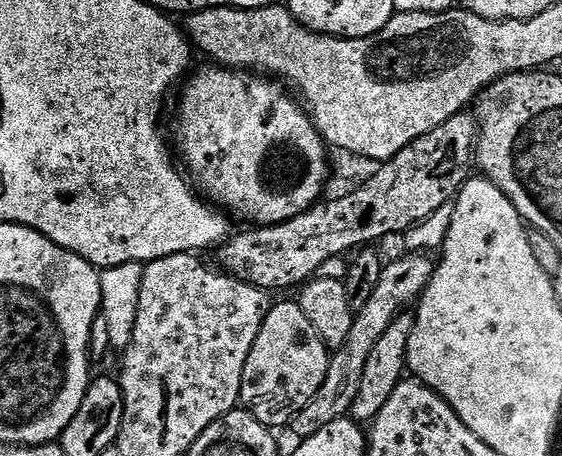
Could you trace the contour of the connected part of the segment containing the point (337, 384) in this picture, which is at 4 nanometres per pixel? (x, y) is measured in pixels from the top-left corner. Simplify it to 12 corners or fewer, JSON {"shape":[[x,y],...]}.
{"shape":[[434,258],[382,268],[327,379],[293,418],[298,438],[350,416],[375,343],[428,288]]}

